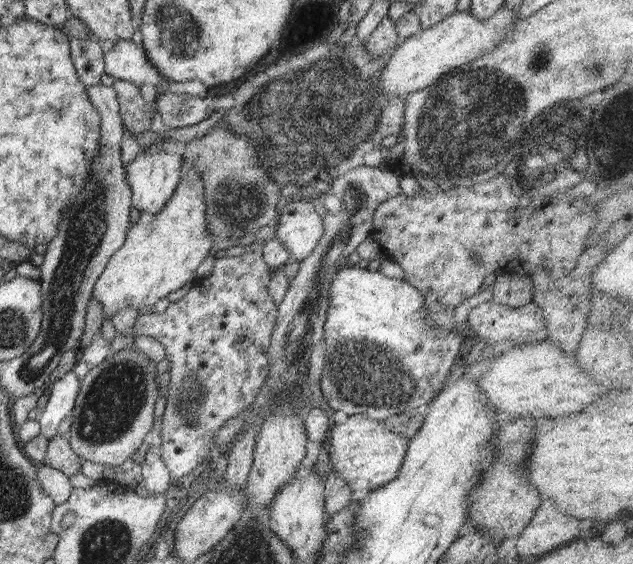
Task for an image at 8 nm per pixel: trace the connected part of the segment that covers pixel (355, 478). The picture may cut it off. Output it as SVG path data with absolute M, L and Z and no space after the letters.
M365 415L349 416L344 424L331 428L329 456L332 472L348 481L357 495L369 494L379 486L388 484L400 472L406 456L408 438L391 432L382 421L371 420Z

